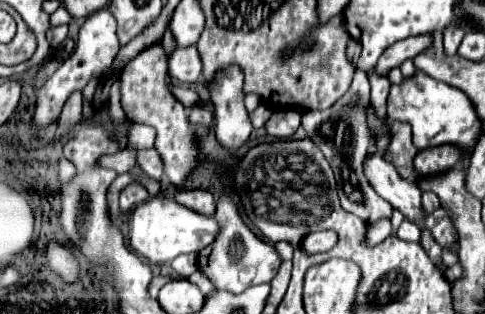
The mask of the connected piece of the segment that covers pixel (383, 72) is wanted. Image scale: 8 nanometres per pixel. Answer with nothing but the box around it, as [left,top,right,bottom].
[373,35,431,77]

